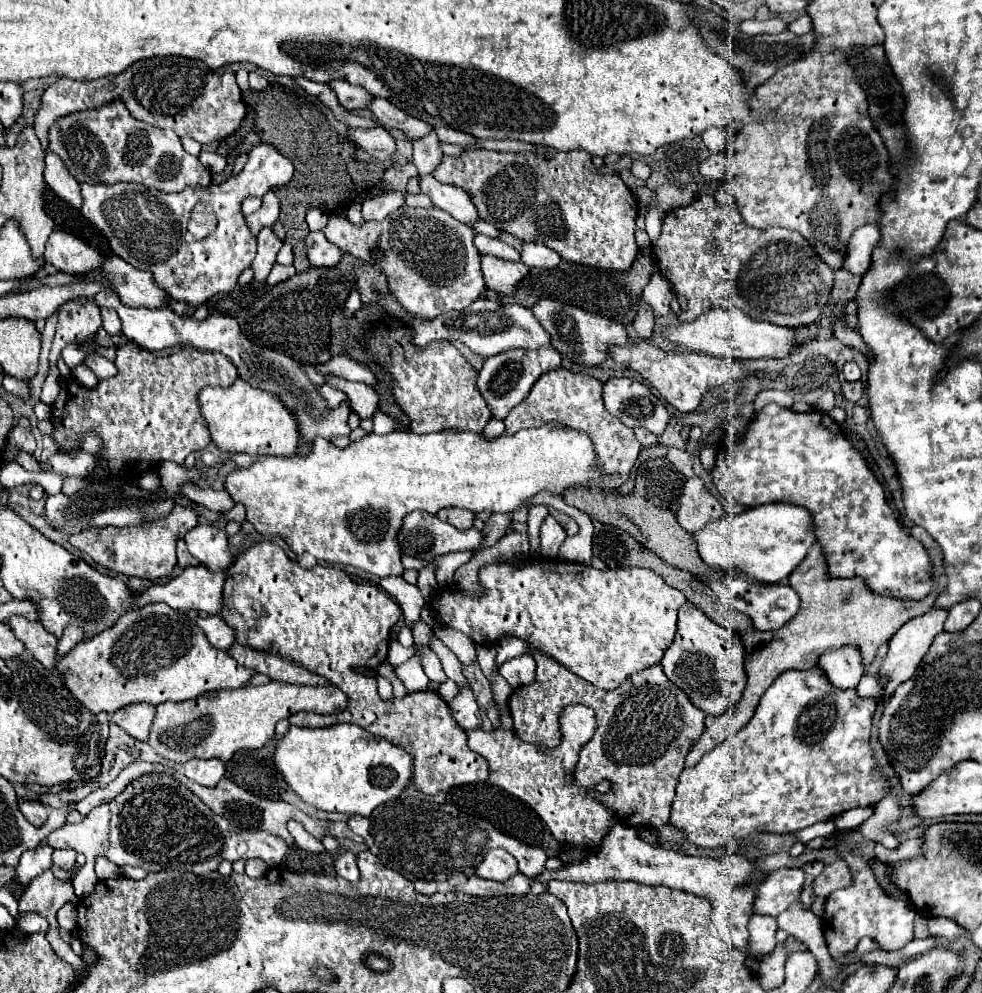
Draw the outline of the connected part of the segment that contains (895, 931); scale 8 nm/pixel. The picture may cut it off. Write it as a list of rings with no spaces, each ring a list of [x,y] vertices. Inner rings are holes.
[[[840,850],[840,856],[850,864],[852,876],[854,876],[854,884],[846,890],[838,890],[832,892],[826,900],[826,910],[822,916],[824,922],[824,934],[826,934],[826,942],[828,942],[828,950],[834,958],[846,956],[848,952],[854,952],[854,948],[858,946],[858,940],[868,936],[874,938],[882,950],[900,950],[902,946],[906,946],[910,940],[914,940],[914,918],[916,918],[916,910],[910,904],[910,900],[906,898],[894,898],[888,896],[882,886],[878,884],[872,868],[870,868],[870,860],[860,854],[858,850]]]

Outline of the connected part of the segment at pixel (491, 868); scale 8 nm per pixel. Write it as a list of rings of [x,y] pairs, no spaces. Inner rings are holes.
[[[494,848],[490,850],[482,864],[476,866],[474,874],[480,878],[490,878],[490,880],[508,880],[510,876],[514,876],[514,872],[518,872],[516,860],[514,856],[510,856],[506,850],[502,848]]]

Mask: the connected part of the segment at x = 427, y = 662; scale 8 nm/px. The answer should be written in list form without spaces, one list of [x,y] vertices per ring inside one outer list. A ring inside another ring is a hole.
[[[424,650],[420,652],[420,660],[422,660],[422,666],[424,666],[424,672],[430,680],[436,680],[436,682],[446,682],[446,674],[442,672],[442,664],[438,660],[438,656],[434,656],[432,650]]]

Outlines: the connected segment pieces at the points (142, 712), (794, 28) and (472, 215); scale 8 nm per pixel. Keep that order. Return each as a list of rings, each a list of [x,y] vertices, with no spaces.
[[[130,704],[110,714],[110,722],[118,724],[126,734],[130,734],[136,740],[148,740],[152,718],[154,718],[152,704]]]
[[[804,14],[804,16],[800,16],[798,20],[794,20],[790,26],[788,26],[788,30],[790,32],[794,32],[796,36],[802,36],[802,34],[808,34],[810,30],[812,30],[812,22],[810,22],[810,16],[808,14]]]
[[[432,174],[418,176],[418,178],[420,178],[420,192],[426,194],[436,208],[452,214],[456,220],[460,220],[464,224],[478,220],[478,212],[470,200],[470,196],[462,188],[442,184]]]

